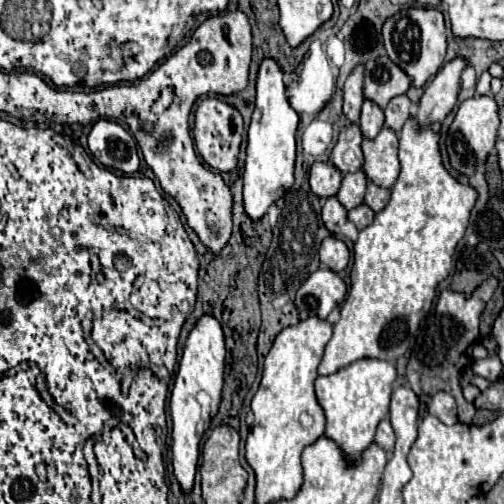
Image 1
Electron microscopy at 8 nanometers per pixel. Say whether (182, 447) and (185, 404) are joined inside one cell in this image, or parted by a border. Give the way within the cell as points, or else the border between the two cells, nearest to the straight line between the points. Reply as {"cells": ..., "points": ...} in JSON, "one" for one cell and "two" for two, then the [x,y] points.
{"cells":"one","points":[[181,426]]}

